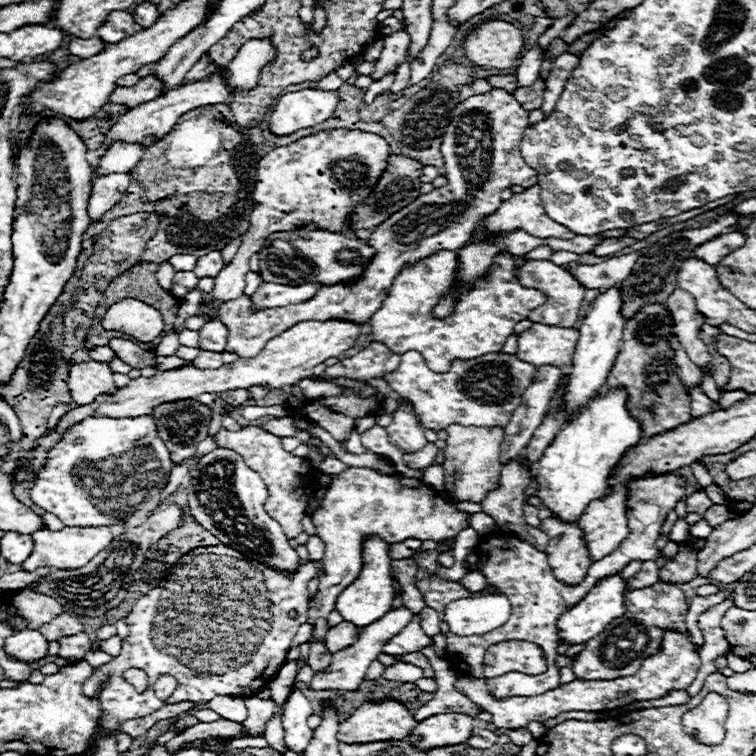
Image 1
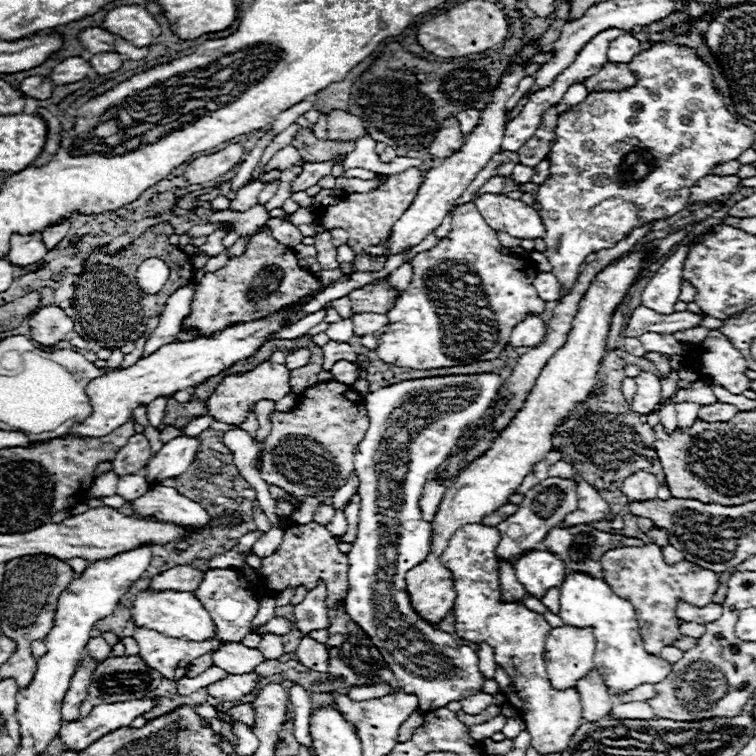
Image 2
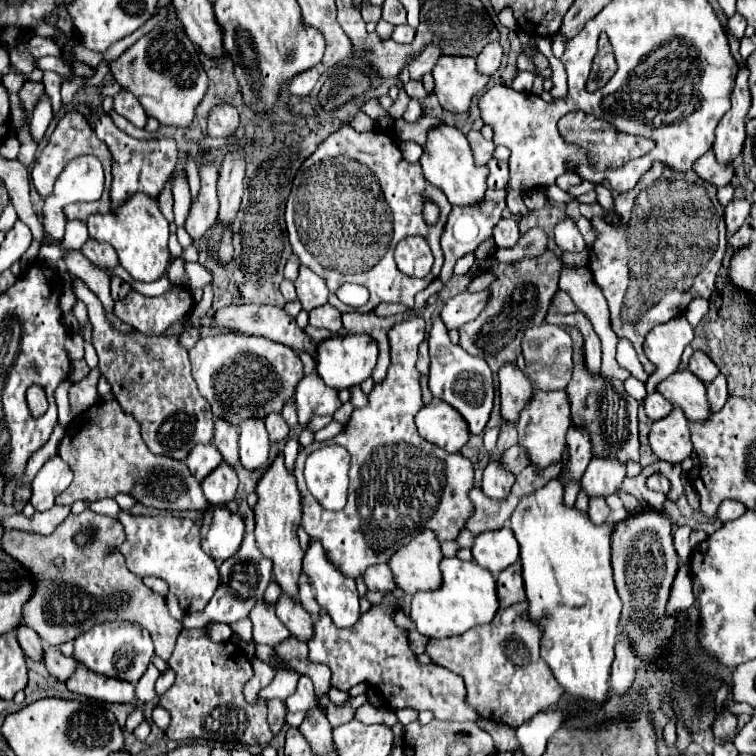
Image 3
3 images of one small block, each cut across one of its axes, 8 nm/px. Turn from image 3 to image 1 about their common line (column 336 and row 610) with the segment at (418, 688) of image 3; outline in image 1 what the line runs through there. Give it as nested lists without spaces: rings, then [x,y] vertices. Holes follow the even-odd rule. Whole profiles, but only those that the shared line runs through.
[[[656,582],[648,588],[638,588],[626,594],[628,612],[606,626],[598,638],[590,638],[584,650],[578,654],[572,670],[576,678],[618,678],[638,672],[640,664],[662,648],[662,636],[666,630],[686,632],[688,600],[676,584]],[[624,650],[632,650],[638,656],[624,656]]]

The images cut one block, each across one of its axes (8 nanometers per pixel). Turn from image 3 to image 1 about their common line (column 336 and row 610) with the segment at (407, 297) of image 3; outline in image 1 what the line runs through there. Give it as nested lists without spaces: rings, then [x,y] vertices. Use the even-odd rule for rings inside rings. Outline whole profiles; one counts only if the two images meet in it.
[[[220,544],[220,546],[200,546],[200,548],[194,548],[194,550],[190,550],[188,554],[184,554],[184,556],[174,564],[174,568],[170,568],[168,580],[166,580],[166,582],[160,582],[156,588],[152,588],[150,592],[146,592],[144,596],[140,596],[140,598],[136,600],[134,608],[130,610],[130,614],[124,618],[124,622],[126,622],[128,628],[130,628],[130,634],[128,634],[126,638],[122,638],[122,652],[120,652],[116,658],[112,658],[106,666],[96,668],[96,670],[92,672],[92,676],[90,676],[90,678],[84,682],[84,686],[82,686],[82,690],[84,690],[86,696],[98,698],[98,702],[100,702],[102,716],[100,716],[100,720],[98,720],[98,730],[96,730],[96,734],[98,734],[98,732],[114,734],[114,732],[120,730],[120,726],[122,726],[126,720],[148,716],[148,714],[156,712],[156,710],[160,708],[160,704],[178,704],[178,702],[206,704],[206,702],[210,702],[214,696],[234,696],[234,694],[236,694],[236,696],[252,696],[252,694],[256,694],[260,688],[266,688],[268,682],[274,678],[274,674],[284,666],[288,648],[290,648],[290,644],[292,644],[292,640],[294,640],[294,636],[296,636],[296,632],[298,632],[298,626],[308,620],[308,600],[310,600],[308,582],[310,582],[312,578],[316,578],[318,574],[320,574],[320,562],[314,562],[314,560],[306,560],[304,564],[298,564],[298,570],[296,570],[292,576],[286,576],[286,574],[280,574],[280,572],[278,572],[276,568],[272,568],[272,566],[266,566],[266,564],[254,562],[254,560],[248,560],[242,552],[236,552],[234,548],[230,548],[230,546],[226,546],[226,544]],[[290,610],[298,610],[300,616],[294,618],[294,620],[290,620],[290,618],[288,618],[288,612],[290,612]],[[128,668],[142,668],[142,670],[148,674],[148,678],[150,678],[150,680],[148,680],[150,686],[152,686],[162,674],[174,676],[174,678],[178,680],[178,686],[176,686],[174,694],[172,694],[166,702],[160,702],[160,700],[154,696],[154,688],[148,688],[146,692],[138,694],[136,688],[134,688],[130,682],[124,680],[122,674],[124,674],[124,670],[128,670]],[[108,674],[110,674],[112,678],[110,678],[110,680],[102,686],[102,690],[98,692],[98,690],[96,690],[98,682],[104,680]]]

